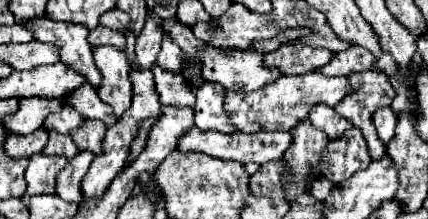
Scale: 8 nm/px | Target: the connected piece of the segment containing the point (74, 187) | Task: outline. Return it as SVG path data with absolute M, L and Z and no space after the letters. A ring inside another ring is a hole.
M80 151L80 155L74 157L62 169L60 177L56 179L56 193L64 201L72 201L72 203L82 203L84 201L84 193L80 189L80 183L84 179L84 175L88 173L88 165L92 163L92 157L96 157L96 155L88 153L88 151Z

